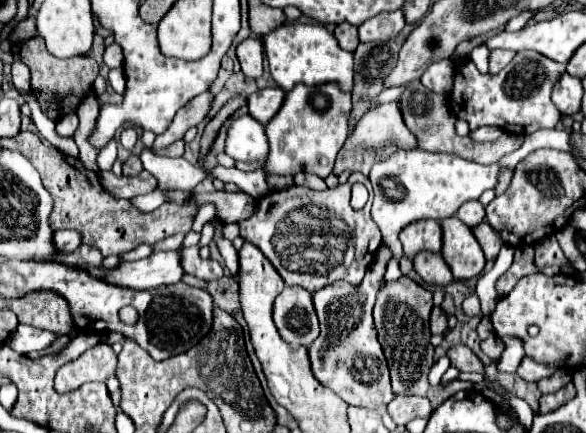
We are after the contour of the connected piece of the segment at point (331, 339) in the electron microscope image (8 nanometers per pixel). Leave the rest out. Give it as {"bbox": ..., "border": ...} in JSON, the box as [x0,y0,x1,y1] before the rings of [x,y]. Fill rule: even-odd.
{"bbox":[309,247,395,409],"border":[[[381,247],[359,285],[337,281],[313,293],[313,305],[321,323],[321,335],[309,347],[313,375],[321,385],[333,389],[345,403],[367,409],[381,409],[395,397],[389,383],[387,361],[381,343],[377,341],[377,329],[373,323],[375,295],[391,257],[391,249]]]}

